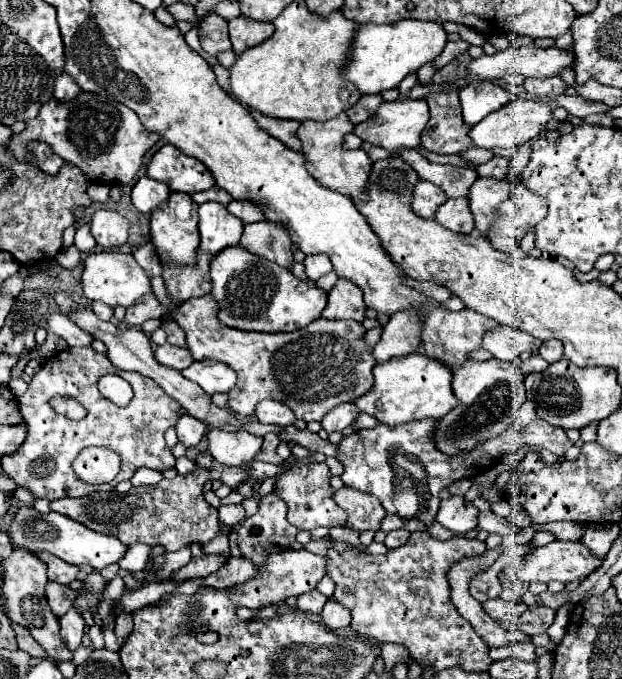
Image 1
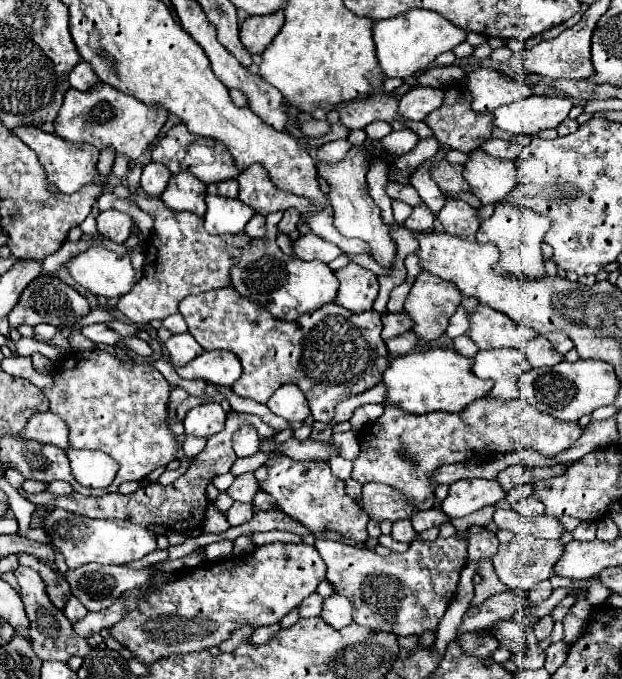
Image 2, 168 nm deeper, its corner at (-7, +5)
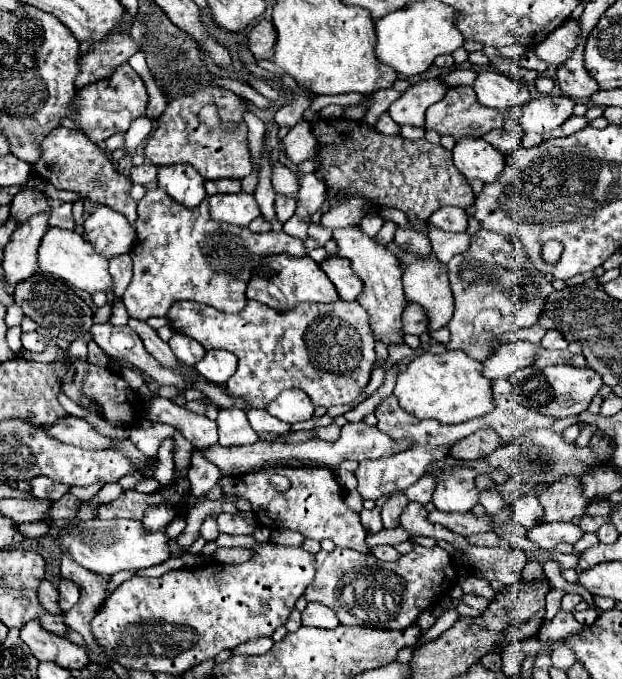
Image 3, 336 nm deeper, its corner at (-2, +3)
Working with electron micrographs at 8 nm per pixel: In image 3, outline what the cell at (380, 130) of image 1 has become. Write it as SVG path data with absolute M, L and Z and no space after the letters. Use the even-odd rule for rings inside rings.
M439 79L419 81L417 85L411 85L405 93L401 93L401 97L391 103L387 113L399 125L423 127L427 107L441 101L445 93L447 93L447 87Z

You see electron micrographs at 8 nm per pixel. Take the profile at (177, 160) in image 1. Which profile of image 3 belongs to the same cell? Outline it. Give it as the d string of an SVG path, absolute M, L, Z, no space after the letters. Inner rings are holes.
M207 87L205 91L197 91L193 95L175 99L167 105L167 109L163 111L163 115L157 121L157 131L149 137L147 145L145 145L145 157L147 161L151 161L157 167L165 167L165 165L177 165L177 163L189 163L197 169L197 173L207 179L207 181L215 181L215 179L241 179L245 175L249 175L251 167L251 157L247 151L247 127L241 119L241 113L247 111L247 105L237 99L235 93L221 89L221 87ZM207 103L215 103L219 107L219 115L221 119L229 125L239 125L237 131L233 129L233 133L221 133L221 129L209 129L205 125L199 123L199 109Z

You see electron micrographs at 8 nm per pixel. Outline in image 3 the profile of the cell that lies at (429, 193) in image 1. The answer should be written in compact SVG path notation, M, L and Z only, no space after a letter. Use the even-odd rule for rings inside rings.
M399 227L397 233L395 233L395 243L405 247L405 249L411 249L415 251L419 257L427 257L431 253L431 243L429 243L429 237L417 229L405 229L405 227Z

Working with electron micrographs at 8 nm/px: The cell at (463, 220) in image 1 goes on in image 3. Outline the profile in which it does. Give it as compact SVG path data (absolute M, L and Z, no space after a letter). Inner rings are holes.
M441 207L429 217L431 225L449 233L463 233L467 229L467 211L461 207Z

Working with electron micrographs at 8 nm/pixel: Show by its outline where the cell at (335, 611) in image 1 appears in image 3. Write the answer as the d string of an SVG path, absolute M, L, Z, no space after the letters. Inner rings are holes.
M309 603L303 611L303 625L311 625L319 629L333 629L339 625L339 619L335 611L325 607L323 603Z

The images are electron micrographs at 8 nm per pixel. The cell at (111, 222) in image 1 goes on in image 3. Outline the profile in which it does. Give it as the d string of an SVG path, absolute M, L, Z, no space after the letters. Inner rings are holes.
M105 205L97 207L95 213L85 219L83 225L85 225L85 235L89 237L95 251L107 259L129 253L133 247L135 241L133 227L121 213Z

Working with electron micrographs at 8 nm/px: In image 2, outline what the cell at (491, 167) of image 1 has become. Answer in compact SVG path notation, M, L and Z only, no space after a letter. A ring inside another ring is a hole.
M490 137L488 141L482 143L482 149L492 155L492 157L500 157L500 159L510 159L510 161L516 161L518 159L518 153L522 153L522 149L512 143L512 141L504 141L504 139L494 139Z

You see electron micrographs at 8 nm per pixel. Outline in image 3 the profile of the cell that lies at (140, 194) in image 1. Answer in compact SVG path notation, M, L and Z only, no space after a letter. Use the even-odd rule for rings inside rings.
M143 163L139 167L131 167L129 177L133 183L139 183L143 187L153 187L157 181L157 167L153 163Z

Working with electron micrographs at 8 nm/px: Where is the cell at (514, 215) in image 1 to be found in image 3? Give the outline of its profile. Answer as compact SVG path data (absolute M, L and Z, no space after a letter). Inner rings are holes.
M479 229L471 239L469 251L459 253L457 263L449 263L447 269L455 299L455 313L447 325L451 331L447 349L461 349L477 361L493 353L497 347L493 343L495 335L537 323L541 307L553 291L545 275L529 263L529 255L513 239L497 235L495 231Z

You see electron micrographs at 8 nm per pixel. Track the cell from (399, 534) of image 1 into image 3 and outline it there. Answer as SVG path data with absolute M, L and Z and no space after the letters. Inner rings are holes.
M397 493L397 495L389 497L389 501L381 509L381 517L383 517L383 527L385 529L399 527L399 515L401 515L405 505L407 505L407 497L405 495Z

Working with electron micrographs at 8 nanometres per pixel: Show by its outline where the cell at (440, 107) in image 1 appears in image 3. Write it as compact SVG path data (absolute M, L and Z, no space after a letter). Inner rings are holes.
M451 87L447 91L447 95L437 101L435 105L429 107L429 111L425 113L425 129L433 129L437 131L441 137L449 135L455 141L461 141L463 137L483 137L487 131L493 129L501 129L503 127L503 115L497 109L489 109L477 103L475 91L471 87Z

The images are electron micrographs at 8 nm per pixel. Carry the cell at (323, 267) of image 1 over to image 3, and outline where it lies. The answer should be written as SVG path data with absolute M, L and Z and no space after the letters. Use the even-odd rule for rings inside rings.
M150 188L143 199L137 201L137 245L131 251L133 257L133 279L123 295L123 303L129 311L129 317L147 321L149 317L163 317L167 315L169 307L177 301L197 301L203 305L211 305L225 313L237 313L245 307L245 287L249 281L249 271L255 261L259 261L265 255L277 255L277 253L289 253L293 257L307 255L307 247L301 239L291 237L283 231L275 233L251 233L247 227L235 227L227 223L215 223L209 219L207 199L195 207L187 209L173 199L161 188Z

